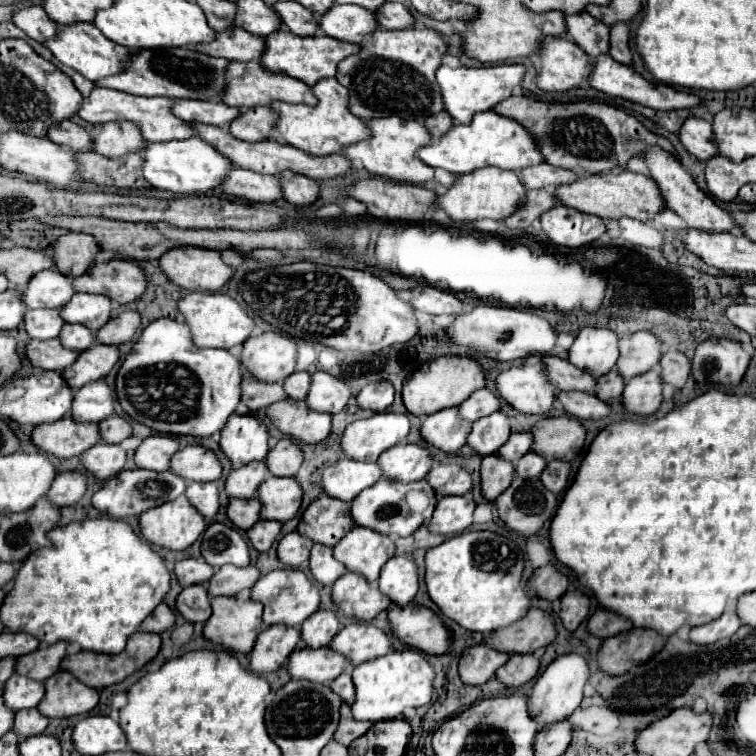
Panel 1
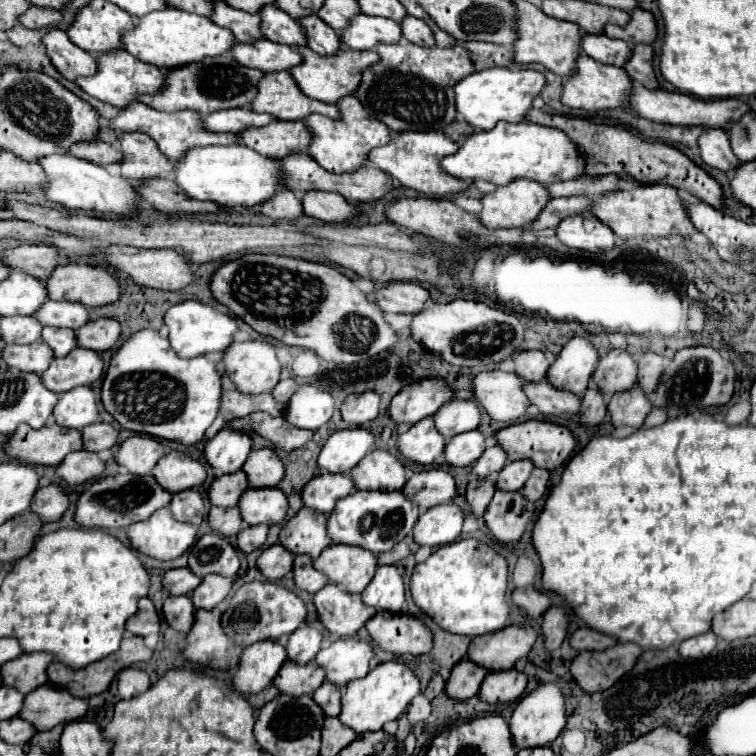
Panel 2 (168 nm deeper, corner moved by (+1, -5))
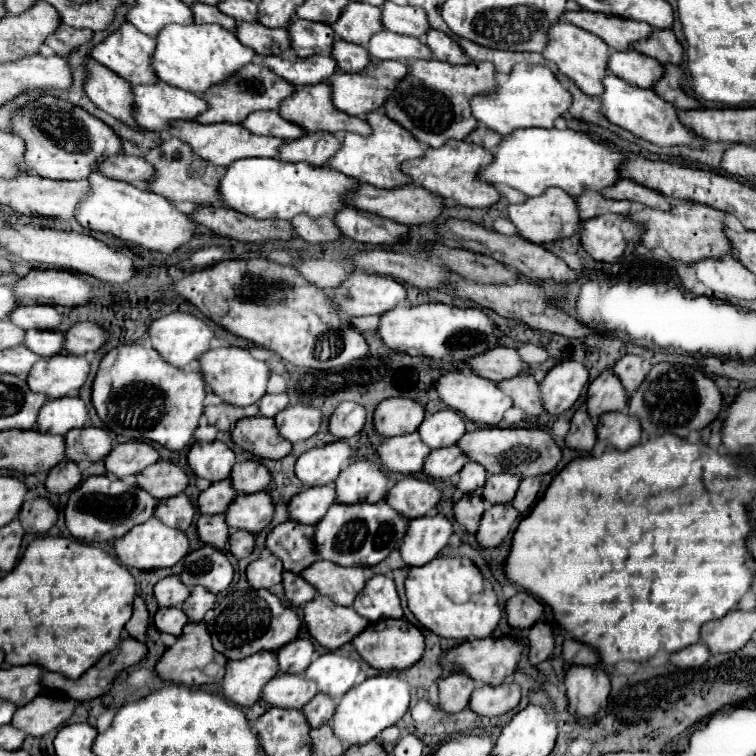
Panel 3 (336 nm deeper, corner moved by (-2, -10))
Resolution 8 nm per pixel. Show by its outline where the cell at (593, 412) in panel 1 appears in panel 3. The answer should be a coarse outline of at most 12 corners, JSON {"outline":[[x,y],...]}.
{"outline":[[530,374],[500,380],[516,408],[528,416],[544,412],[538,382]]}

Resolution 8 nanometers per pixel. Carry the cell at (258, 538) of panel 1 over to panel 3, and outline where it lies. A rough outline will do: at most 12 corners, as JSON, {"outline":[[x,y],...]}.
{"outline":[[236,530],[228,538],[230,554],[246,558],[254,548],[254,534]]}

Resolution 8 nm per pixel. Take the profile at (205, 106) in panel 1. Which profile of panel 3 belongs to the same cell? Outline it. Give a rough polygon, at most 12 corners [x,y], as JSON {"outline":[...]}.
{"outline":[[254,112],[244,128],[262,136],[296,140],[306,130],[282,114]]}

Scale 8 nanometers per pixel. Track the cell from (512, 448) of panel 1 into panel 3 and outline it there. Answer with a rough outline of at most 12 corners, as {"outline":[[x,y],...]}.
{"outline":[[466,462],[458,474],[460,492],[480,492],[486,480],[484,468]]}

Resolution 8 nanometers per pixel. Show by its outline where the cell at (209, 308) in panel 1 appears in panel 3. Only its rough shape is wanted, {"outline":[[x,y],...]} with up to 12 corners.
{"outline":[[172,312],[148,338],[168,364],[184,368],[210,350],[214,332],[198,316]]}

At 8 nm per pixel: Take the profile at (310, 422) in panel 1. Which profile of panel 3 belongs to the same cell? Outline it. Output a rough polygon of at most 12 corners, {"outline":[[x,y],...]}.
{"outline":[[274,418],[238,420],[232,440],[242,450],[268,460],[290,454],[292,444]]}

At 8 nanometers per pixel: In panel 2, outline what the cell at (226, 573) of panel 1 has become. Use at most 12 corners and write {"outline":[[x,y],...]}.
{"outline":[[203,577],[193,591],[199,609],[213,609],[233,591],[233,577]]}

